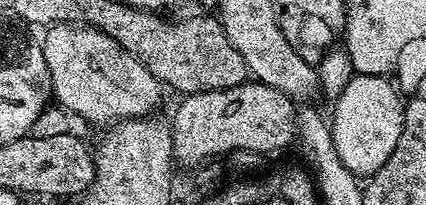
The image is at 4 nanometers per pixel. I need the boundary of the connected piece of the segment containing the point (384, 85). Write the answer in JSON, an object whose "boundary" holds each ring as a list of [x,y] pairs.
{"boundary":[[[352,73],[349,84],[334,99],[335,111],[329,114],[331,139],[341,164],[349,168],[356,176],[376,174],[393,156],[393,148],[397,148],[397,140],[403,127],[404,99],[397,89],[396,83],[390,77],[382,74]]]}

